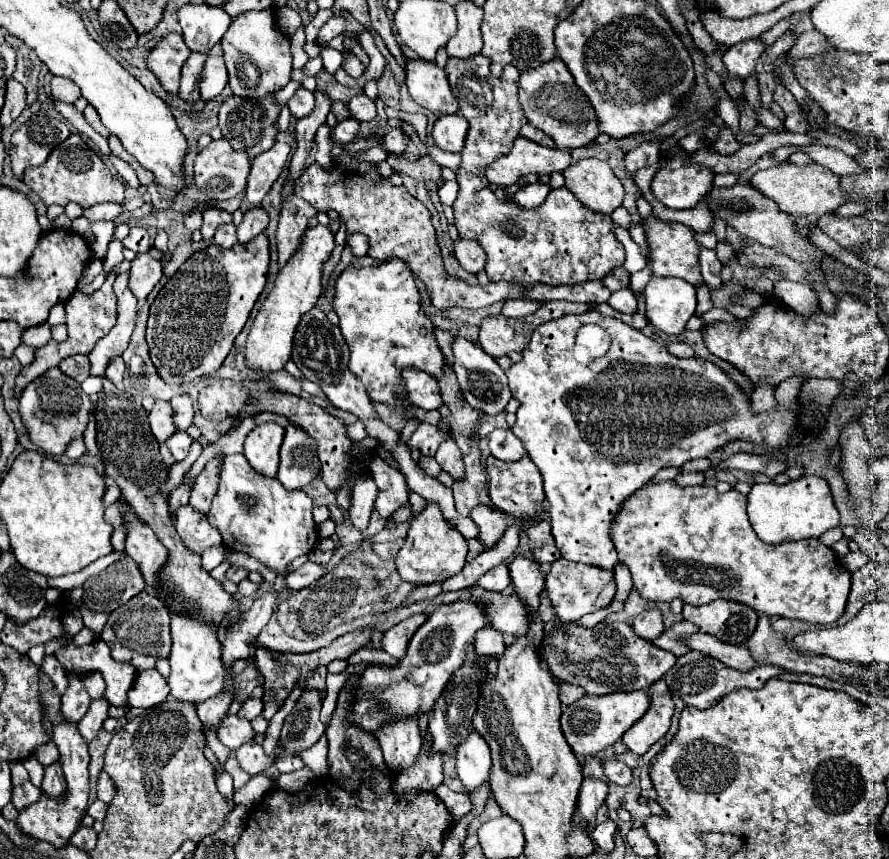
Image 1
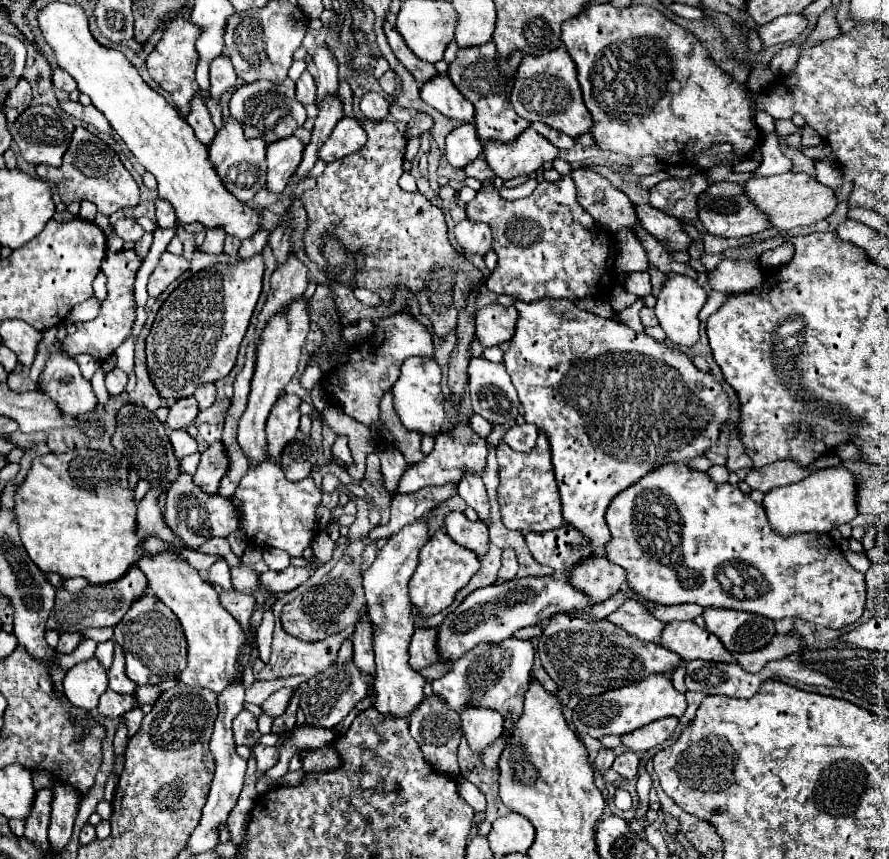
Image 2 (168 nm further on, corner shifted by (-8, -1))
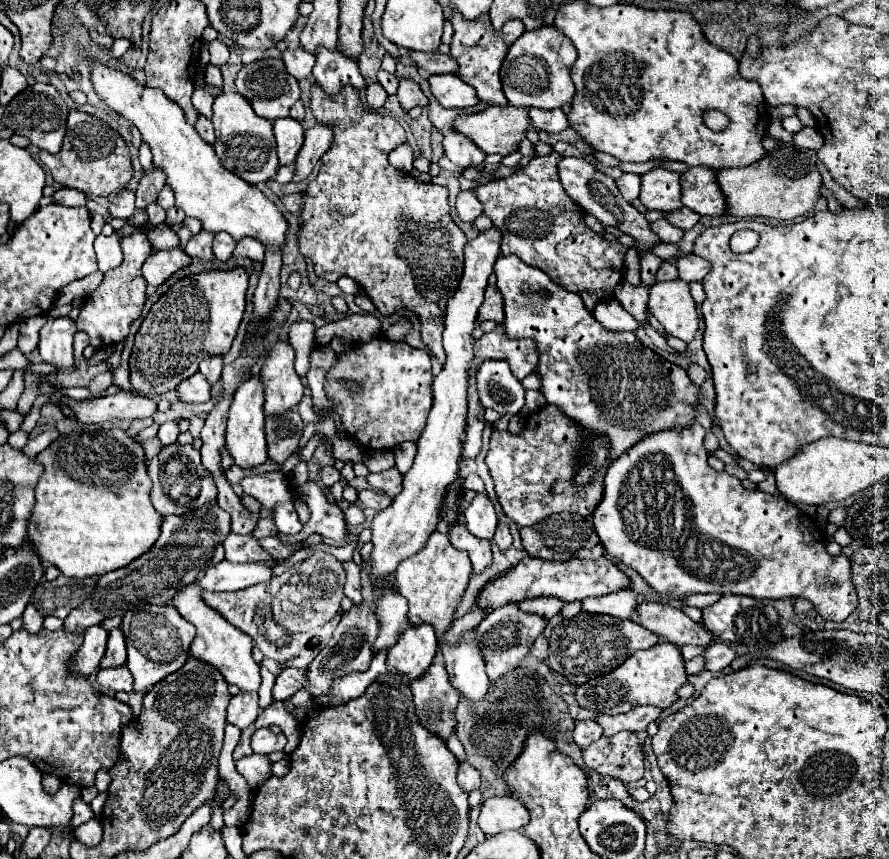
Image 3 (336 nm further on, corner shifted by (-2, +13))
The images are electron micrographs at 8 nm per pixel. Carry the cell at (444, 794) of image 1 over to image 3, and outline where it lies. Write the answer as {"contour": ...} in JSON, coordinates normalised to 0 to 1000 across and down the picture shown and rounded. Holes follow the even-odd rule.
{"contour":[[[525,887],[516,889],[514,908],[523,922],[532,922],[539,917],[539,899],[534,894],[530,894],[530,889],[525,889]]]}

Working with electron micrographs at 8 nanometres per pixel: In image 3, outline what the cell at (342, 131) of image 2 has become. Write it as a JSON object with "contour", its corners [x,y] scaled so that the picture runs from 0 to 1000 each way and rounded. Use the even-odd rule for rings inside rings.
{"contour":[[[354,144],[352,149],[343,151],[343,168],[334,179],[334,203],[332,212],[343,210],[352,193],[359,189],[359,184],[368,177],[368,172],[375,165],[375,149],[368,144]]]}

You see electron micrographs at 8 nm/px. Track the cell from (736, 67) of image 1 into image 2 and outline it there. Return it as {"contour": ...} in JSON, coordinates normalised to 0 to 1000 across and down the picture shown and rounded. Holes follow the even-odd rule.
{"contour":[[[888,16],[856,30],[854,42],[861,54],[870,54],[870,51],[879,51],[897,44],[901,37],[908,35],[908,30],[910,30],[910,23],[903,16]]]}

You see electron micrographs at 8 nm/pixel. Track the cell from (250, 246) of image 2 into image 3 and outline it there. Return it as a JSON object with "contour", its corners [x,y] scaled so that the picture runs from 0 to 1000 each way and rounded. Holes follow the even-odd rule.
{"contour":[[[278,275],[278,277],[267,282],[262,296],[264,298],[278,298],[287,305],[296,305],[296,284],[291,279],[285,279],[282,275]]]}

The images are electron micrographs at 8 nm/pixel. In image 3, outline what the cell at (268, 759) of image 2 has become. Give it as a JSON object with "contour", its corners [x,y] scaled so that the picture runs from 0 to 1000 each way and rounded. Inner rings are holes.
{"contour":[[[291,847],[282,857],[282,871],[289,878],[305,878],[312,873],[321,871],[321,857],[318,854],[307,854],[303,847]]]}

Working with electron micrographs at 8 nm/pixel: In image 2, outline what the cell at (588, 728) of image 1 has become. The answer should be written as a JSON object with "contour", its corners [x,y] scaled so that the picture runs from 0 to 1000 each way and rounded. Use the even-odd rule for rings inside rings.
{"contour":[[[730,785],[730,789],[723,789],[721,794],[685,803],[674,810],[654,813],[654,817],[645,827],[645,843],[649,852],[674,859],[678,854],[705,854],[735,838],[750,834],[766,836],[771,827],[773,827],[771,808],[759,803],[753,785]]]}

